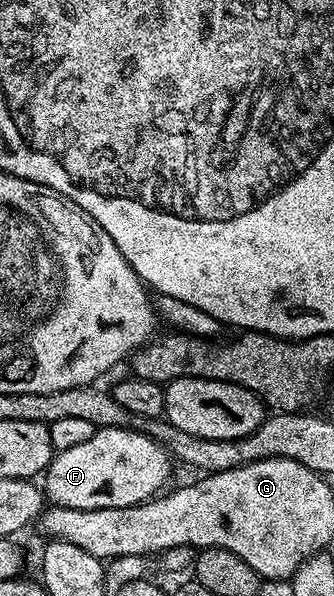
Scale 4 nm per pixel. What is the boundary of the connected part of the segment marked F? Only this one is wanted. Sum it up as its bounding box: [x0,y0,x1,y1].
[42,427,174,509]

